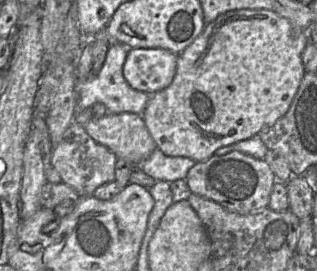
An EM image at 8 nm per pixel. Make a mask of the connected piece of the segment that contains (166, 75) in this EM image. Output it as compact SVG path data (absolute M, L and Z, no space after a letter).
M128 48L123 76L132 88L152 94L172 82L177 57L163 48Z

